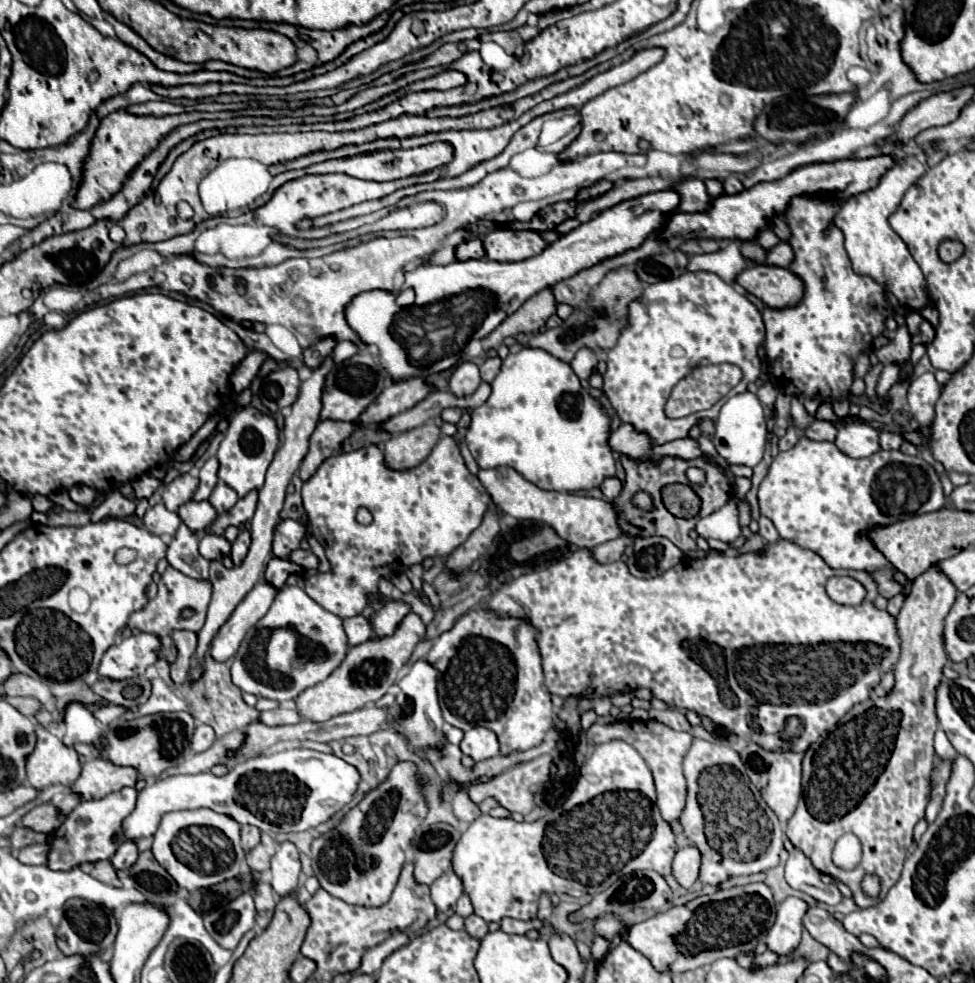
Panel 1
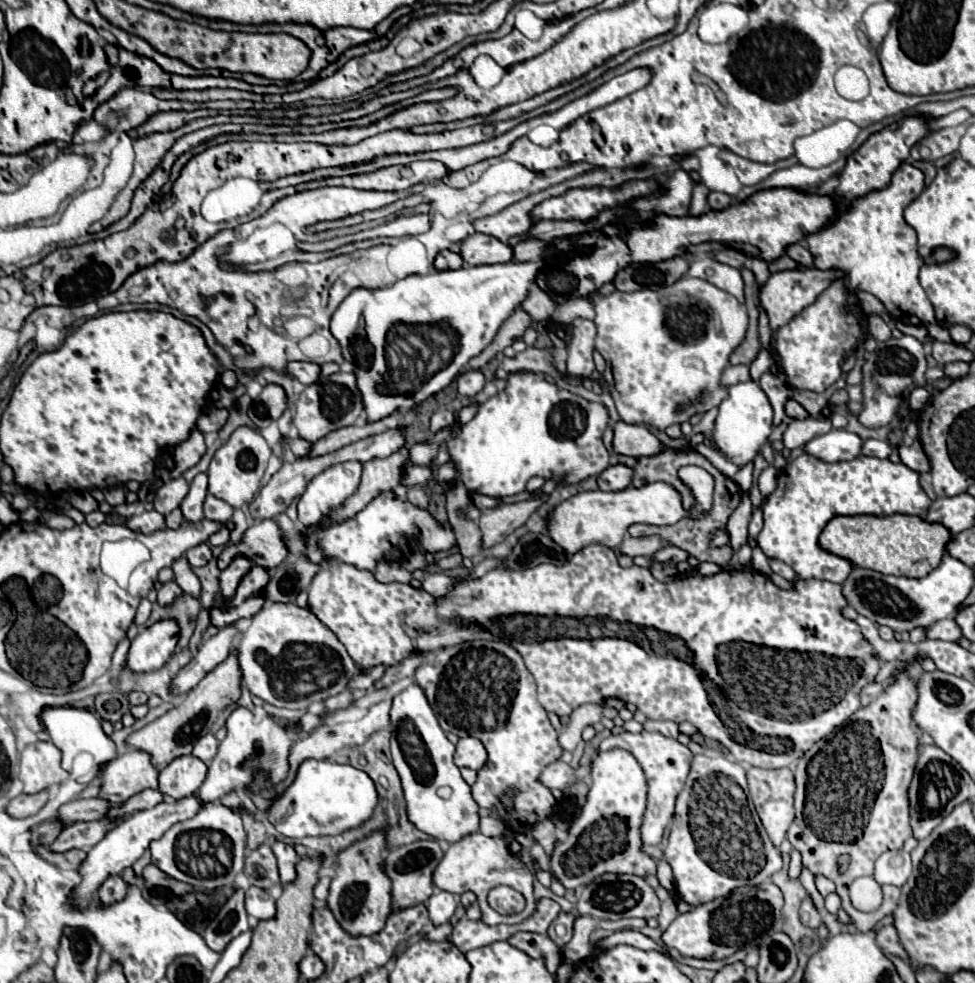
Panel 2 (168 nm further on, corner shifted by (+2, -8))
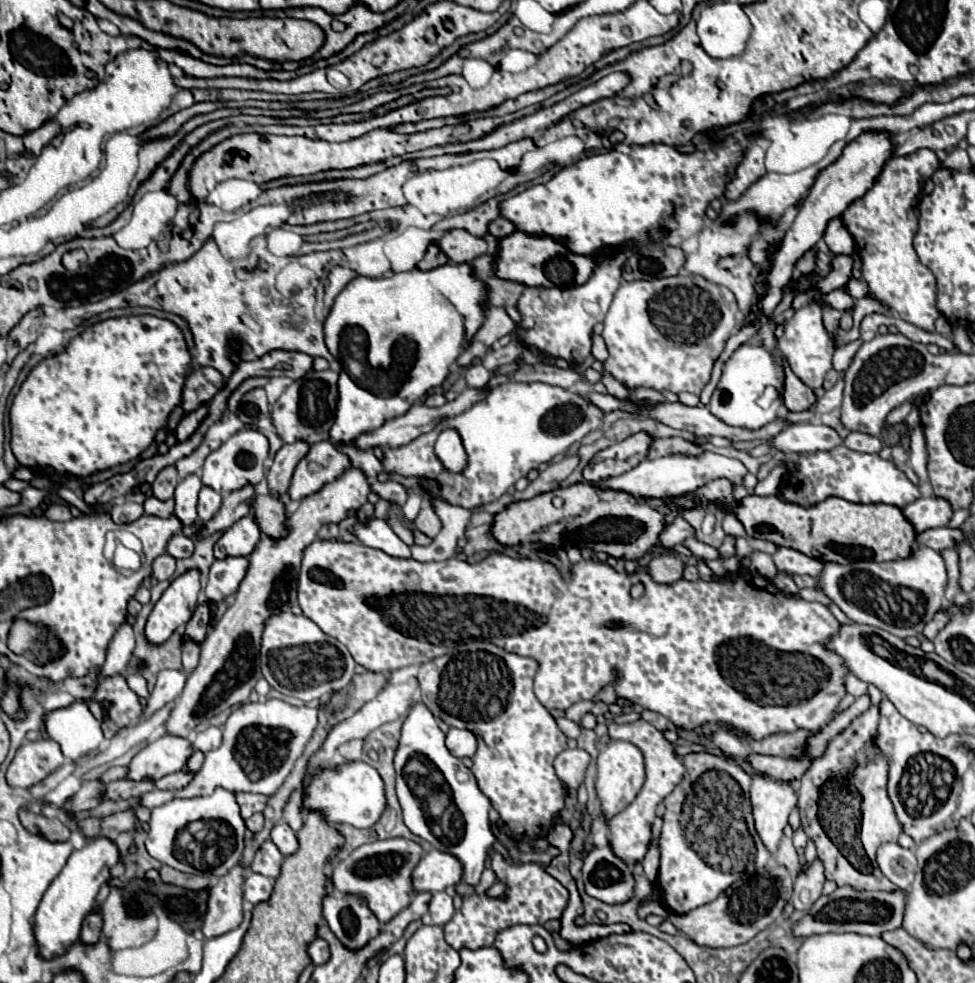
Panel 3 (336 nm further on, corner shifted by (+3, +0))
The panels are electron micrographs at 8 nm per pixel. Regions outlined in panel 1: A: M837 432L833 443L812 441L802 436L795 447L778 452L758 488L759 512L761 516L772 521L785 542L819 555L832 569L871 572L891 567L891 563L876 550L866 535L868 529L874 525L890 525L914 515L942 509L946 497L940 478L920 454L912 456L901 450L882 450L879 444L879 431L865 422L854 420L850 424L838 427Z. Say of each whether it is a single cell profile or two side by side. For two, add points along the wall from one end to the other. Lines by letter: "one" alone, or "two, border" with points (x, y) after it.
A: two, border (833, 442), (839, 450), (853, 457), (867, 456), (876, 450), (880, 450)

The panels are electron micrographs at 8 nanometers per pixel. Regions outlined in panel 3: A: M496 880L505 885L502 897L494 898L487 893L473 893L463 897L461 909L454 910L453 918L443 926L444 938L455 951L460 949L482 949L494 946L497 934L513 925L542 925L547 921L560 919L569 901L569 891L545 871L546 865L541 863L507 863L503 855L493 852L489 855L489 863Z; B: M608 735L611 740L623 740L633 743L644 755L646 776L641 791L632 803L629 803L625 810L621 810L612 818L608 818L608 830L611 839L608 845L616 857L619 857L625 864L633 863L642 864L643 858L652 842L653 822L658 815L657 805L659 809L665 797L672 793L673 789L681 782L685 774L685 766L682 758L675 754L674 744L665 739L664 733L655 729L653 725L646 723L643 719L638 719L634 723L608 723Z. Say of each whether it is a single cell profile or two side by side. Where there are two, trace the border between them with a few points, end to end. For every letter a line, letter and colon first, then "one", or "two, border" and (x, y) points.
A: one
B: one

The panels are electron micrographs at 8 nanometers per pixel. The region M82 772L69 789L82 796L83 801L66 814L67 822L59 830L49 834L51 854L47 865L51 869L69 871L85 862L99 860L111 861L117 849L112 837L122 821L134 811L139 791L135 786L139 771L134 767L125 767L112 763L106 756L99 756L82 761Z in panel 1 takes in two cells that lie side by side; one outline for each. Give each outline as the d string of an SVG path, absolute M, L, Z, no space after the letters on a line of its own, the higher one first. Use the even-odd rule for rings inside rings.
M106 756L82 761L82 772L69 789L82 796L83 800L98 800L120 791L122 787L135 787L139 771L112 763Z
M122 787L120 791L110 793L102 799L83 800L78 803L70 814L66 814L67 822L64 822L59 830L49 834L51 854L49 854L47 865L51 869L69 871L69 869L77 868L80 863L111 861L117 849L112 837L117 833L122 821L134 811L138 794L139 791L135 787Z

